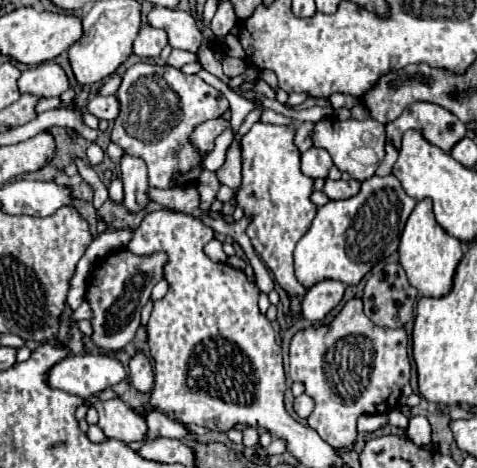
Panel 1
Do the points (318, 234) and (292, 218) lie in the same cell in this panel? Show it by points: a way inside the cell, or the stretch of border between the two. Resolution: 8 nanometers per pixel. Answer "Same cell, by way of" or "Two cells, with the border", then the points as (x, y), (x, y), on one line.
Two cells, with the border (306, 290), (299, 283), (295, 275), (294, 250), (299, 239), (310, 229), (318, 208)

